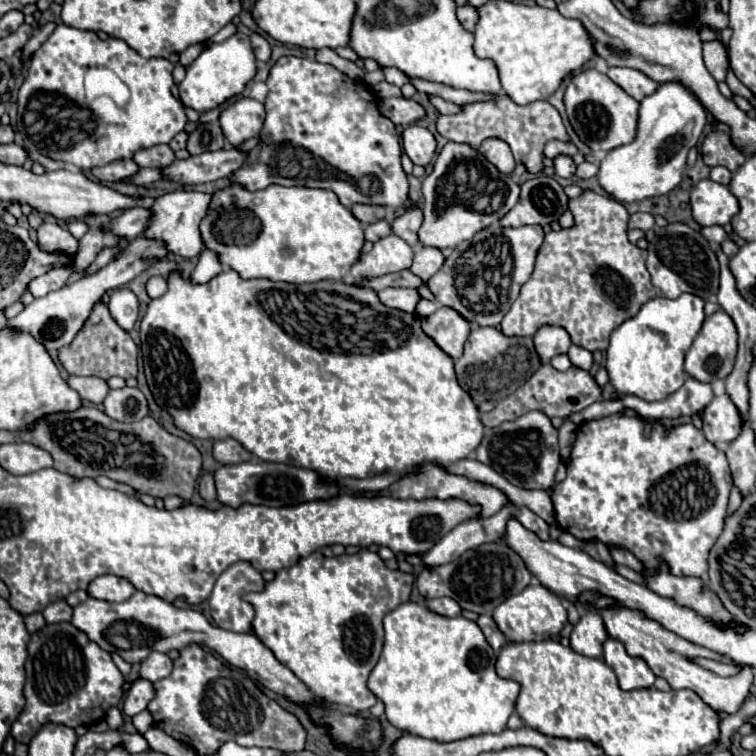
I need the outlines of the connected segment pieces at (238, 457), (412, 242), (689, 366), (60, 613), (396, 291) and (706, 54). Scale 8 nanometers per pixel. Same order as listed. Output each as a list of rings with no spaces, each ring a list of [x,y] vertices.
[[[235,438],[215,440],[213,442],[213,456],[219,464],[239,464],[239,462],[251,460],[251,452],[245,450]]]
[[[411,204],[411,206],[405,208],[405,212],[401,216],[397,216],[393,220],[391,228],[393,228],[393,234],[397,234],[399,238],[403,238],[409,246],[417,246],[419,240],[415,240],[415,232],[419,230],[421,222],[423,222],[421,210],[415,204]]]
[[[719,310],[705,318],[701,332],[697,334],[693,346],[689,348],[689,352],[685,356],[685,372],[699,382],[723,380],[731,374],[735,356],[737,356],[737,328],[735,328],[731,316],[727,316],[727,312],[723,312],[723,310]]]
[[[59,600],[59,602],[55,602],[55,604],[49,604],[49,606],[43,610],[43,616],[45,616],[45,620],[47,620],[49,624],[53,624],[53,622],[67,622],[67,620],[71,620],[71,616],[73,616],[73,608],[71,608],[65,600]]]
[[[383,288],[377,294],[383,300],[383,304],[387,304],[389,308],[403,310],[403,312],[415,312],[417,302],[421,300],[419,292],[409,290],[409,288]]]
[[[723,40],[703,42],[703,58],[705,58],[705,66],[711,72],[711,76],[717,82],[725,82],[725,76],[729,70],[729,58],[727,58],[727,48]]]

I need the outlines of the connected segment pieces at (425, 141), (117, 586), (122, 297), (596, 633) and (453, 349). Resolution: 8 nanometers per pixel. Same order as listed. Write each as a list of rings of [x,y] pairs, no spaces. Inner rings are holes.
[[[417,124],[407,126],[403,130],[401,138],[403,138],[403,150],[413,160],[413,164],[427,166],[433,160],[435,138],[433,138],[433,134],[427,128],[417,126]]]
[[[99,576],[89,584],[87,592],[89,592],[89,596],[99,598],[99,600],[125,602],[137,592],[137,588],[121,576]]]
[[[117,288],[111,292],[109,310],[111,310],[111,316],[117,320],[117,324],[129,332],[135,326],[139,316],[137,296],[129,288]]]
[[[585,612],[581,620],[573,626],[571,632],[571,648],[589,658],[603,656],[603,644],[607,640],[607,630],[603,628],[603,620],[597,612]]]
[[[441,306],[435,314],[423,318],[421,326],[427,336],[431,336],[451,358],[459,358],[463,354],[463,344],[471,332],[471,322],[453,308]]]

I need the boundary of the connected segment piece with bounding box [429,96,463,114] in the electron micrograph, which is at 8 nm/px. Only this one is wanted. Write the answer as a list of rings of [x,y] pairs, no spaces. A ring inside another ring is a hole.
[[[429,96],[429,102],[441,112],[441,114],[457,114],[457,112],[461,112],[463,108],[459,108],[457,104],[451,104],[451,102],[445,102],[445,100],[441,100],[439,96]]]

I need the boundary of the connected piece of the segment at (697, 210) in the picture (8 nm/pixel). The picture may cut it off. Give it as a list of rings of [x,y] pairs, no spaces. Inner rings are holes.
[[[701,180],[691,190],[691,210],[693,218],[701,226],[723,226],[739,212],[739,202],[731,194],[729,186],[713,180]]]

